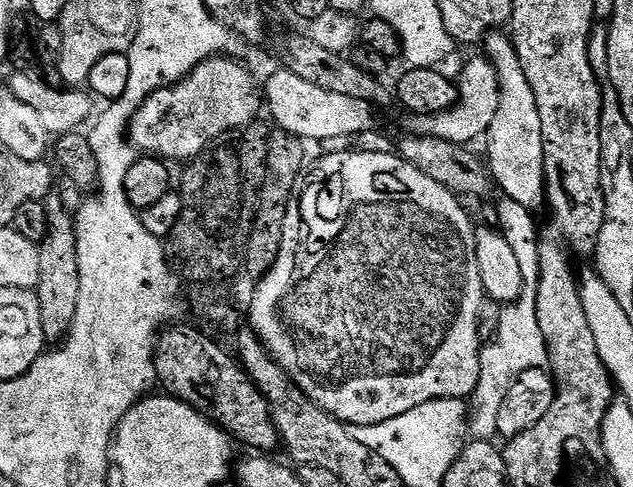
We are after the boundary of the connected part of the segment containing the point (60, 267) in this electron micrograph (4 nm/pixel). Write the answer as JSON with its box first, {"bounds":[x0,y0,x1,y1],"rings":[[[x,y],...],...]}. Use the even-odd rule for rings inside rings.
{"bounds":[36,191,79,343],"rings":[[[54,191],[44,200],[47,211],[47,235],[39,243],[39,283],[36,287],[39,299],[39,315],[43,319],[43,335],[46,342],[61,343],[69,336],[69,328],[75,323],[75,307],[79,307],[79,251],[77,250],[77,223],[74,214],[61,202],[60,192]]]}

